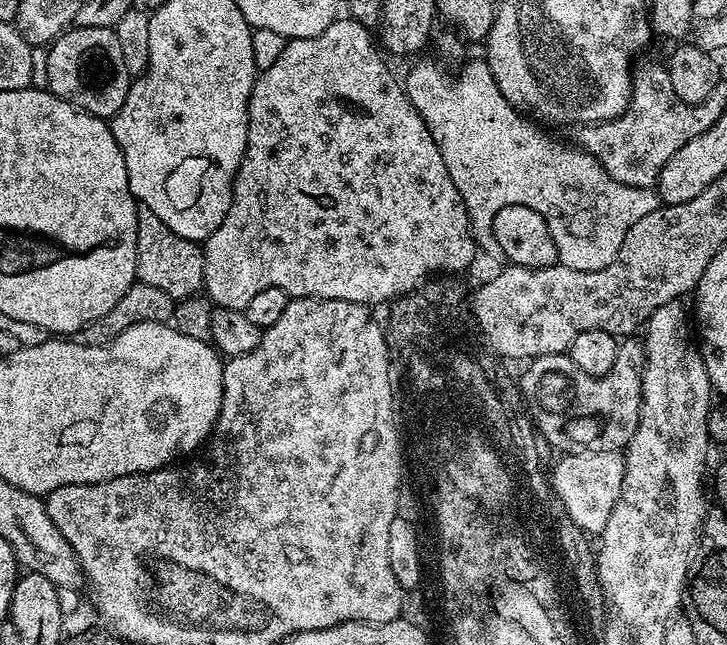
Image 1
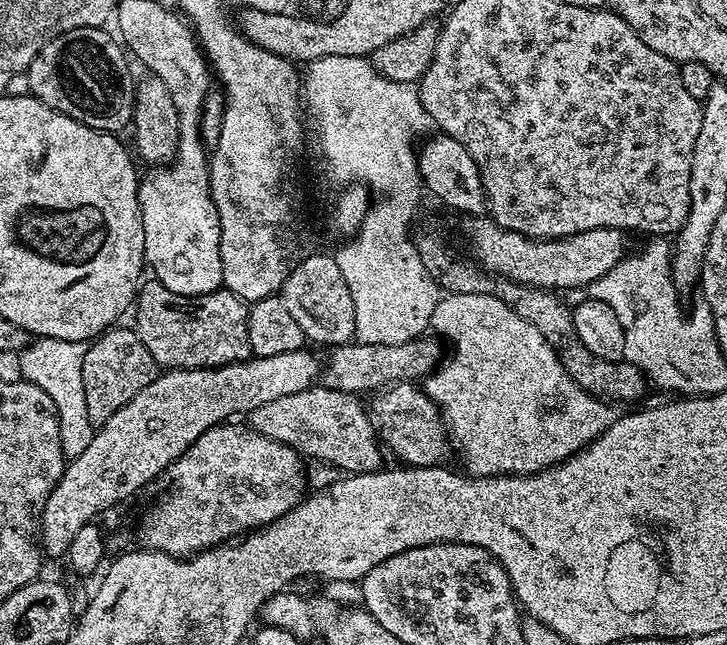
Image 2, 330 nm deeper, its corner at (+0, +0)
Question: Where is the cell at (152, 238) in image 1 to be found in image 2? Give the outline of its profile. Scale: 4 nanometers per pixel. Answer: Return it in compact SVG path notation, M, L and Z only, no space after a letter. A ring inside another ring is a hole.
M155 278L141 283L134 301L136 324L134 331L142 338L142 346L150 350L157 366L164 370L174 368L217 368L219 364L233 364L252 356L252 347L248 341L249 305L239 300L232 292L221 290L205 296L183 296L166 290Z

